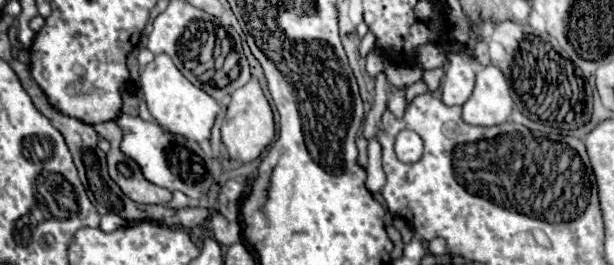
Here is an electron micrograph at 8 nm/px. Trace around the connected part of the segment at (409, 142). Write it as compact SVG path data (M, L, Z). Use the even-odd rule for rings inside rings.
M400 131L396 135L396 141L394 141L394 151L396 151L396 157L402 161L402 163L414 163L420 159L422 155L422 139L414 133L414 131Z

